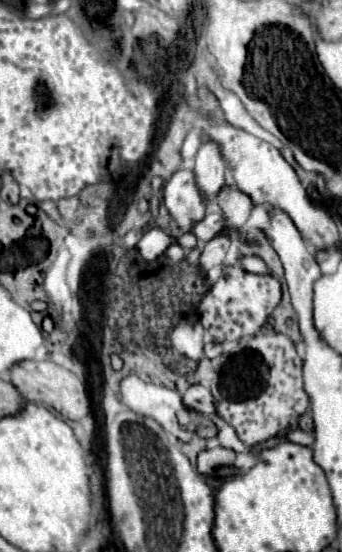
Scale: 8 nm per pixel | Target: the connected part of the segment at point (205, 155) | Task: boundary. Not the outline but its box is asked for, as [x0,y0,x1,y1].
[195,143,225,203]

